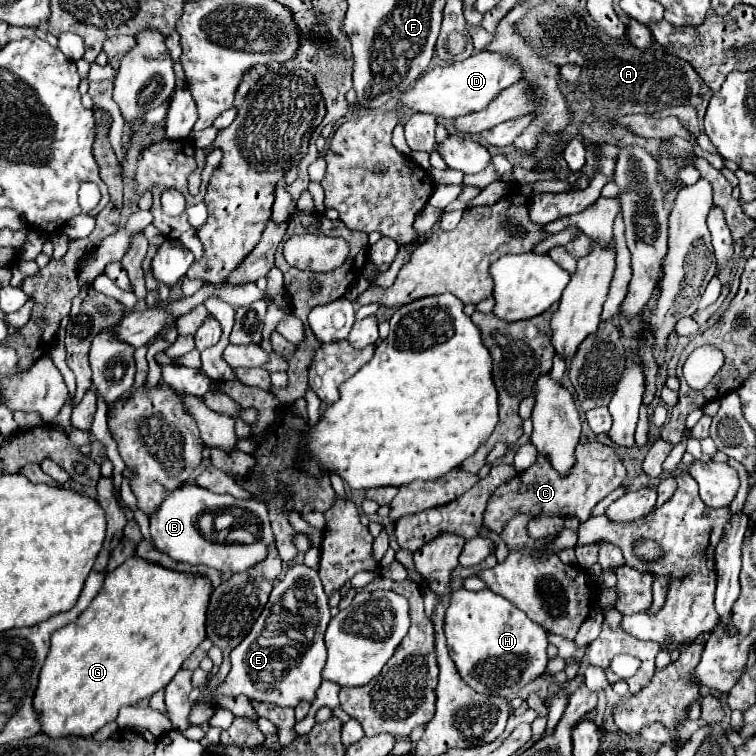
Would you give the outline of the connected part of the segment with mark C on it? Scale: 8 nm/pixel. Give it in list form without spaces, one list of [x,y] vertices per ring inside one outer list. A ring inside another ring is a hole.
[[[589,441],[589,443],[579,443],[575,449],[575,469],[571,469],[573,473],[567,477],[559,477],[551,465],[547,465],[547,461],[537,461],[535,465],[531,465],[527,471],[519,473],[517,477],[513,477],[509,483],[499,485],[499,489],[491,495],[491,501],[487,503],[487,509],[483,513],[483,523],[493,529],[495,533],[501,533],[503,525],[507,525],[507,521],[515,515],[515,513],[531,513],[531,517],[537,515],[575,515],[583,521],[587,521],[591,517],[591,509],[611,491],[615,491],[627,471],[621,463],[621,459],[617,457],[615,449],[599,443],[599,441]]]

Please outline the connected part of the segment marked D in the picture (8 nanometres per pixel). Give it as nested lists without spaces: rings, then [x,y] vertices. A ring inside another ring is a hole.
[[[473,53],[465,61],[457,61],[443,67],[429,69],[415,85],[401,95],[401,109],[413,113],[431,113],[437,119],[455,119],[459,115],[467,115],[483,109],[491,103],[497,93],[521,79],[521,69],[503,55],[497,53]]]

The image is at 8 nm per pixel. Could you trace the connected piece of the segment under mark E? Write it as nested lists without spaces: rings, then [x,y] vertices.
[[[295,565],[287,571],[287,575],[283,577],[283,581],[273,589],[269,605],[277,603],[281,599],[281,595],[295,587],[299,581],[309,581],[313,595],[317,599],[317,611],[319,611],[319,623],[317,623],[317,637],[313,641],[309,641],[305,647],[293,647],[299,645],[297,641],[291,641],[287,637],[287,633],[267,633],[265,631],[265,615],[269,615],[269,607],[263,611],[261,619],[257,621],[255,629],[231,651],[231,673],[227,675],[227,681],[215,691],[215,695],[247,695],[249,699],[257,699],[257,701],[265,701],[265,703],[273,703],[279,707],[297,707],[301,701],[315,701],[315,693],[321,685],[321,669],[325,665],[327,659],[327,649],[323,643],[323,633],[327,629],[327,623],[331,619],[329,613],[329,605],[327,605],[327,595],[321,587],[321,581],[317,577],[317,571],[309,569],[307,565]]]

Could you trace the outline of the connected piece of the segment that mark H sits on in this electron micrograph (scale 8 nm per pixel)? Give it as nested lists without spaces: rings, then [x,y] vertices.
[[[489,589],[453,591],[445,611],[443,631],[457,673],[477,693],[499,697],[515,695],[521,687],[545,673],[547,631]]]

